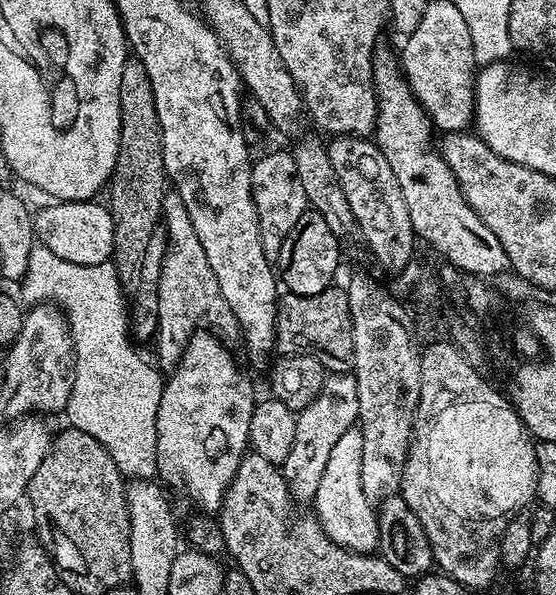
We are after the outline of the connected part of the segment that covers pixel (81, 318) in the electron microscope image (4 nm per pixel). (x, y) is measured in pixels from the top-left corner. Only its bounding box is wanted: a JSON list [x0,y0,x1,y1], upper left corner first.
[21,244,165,480]

